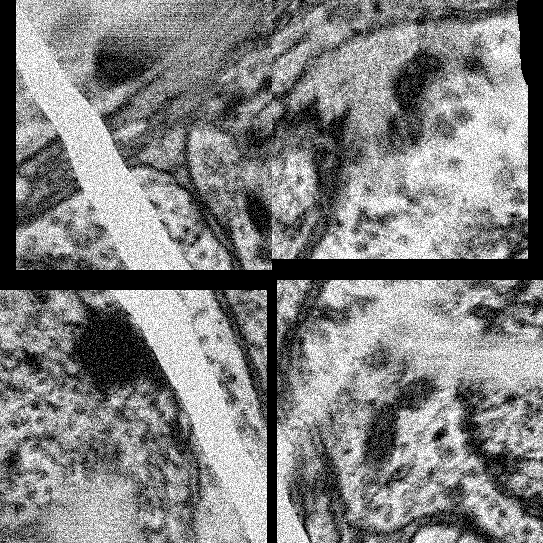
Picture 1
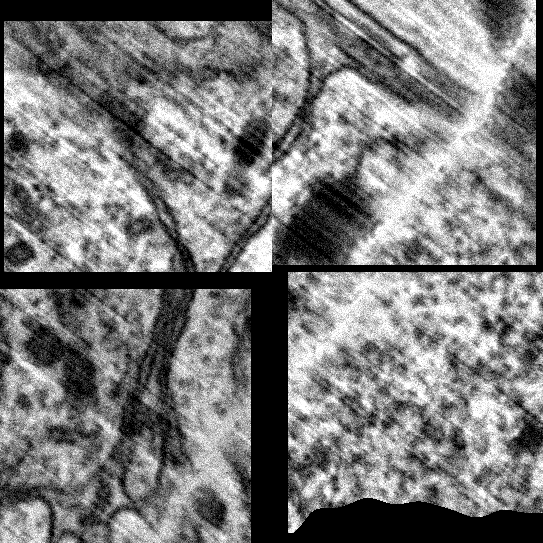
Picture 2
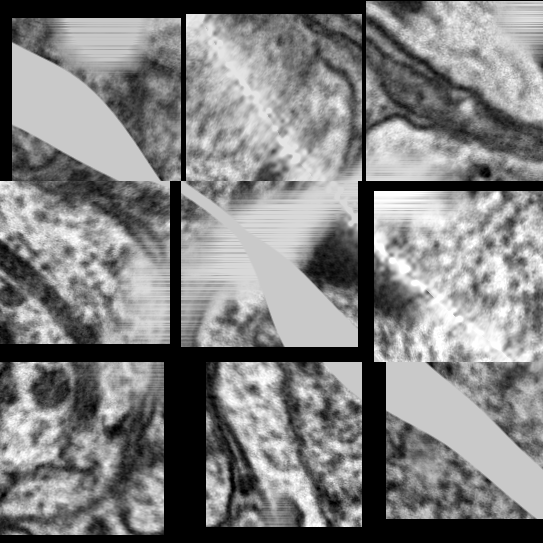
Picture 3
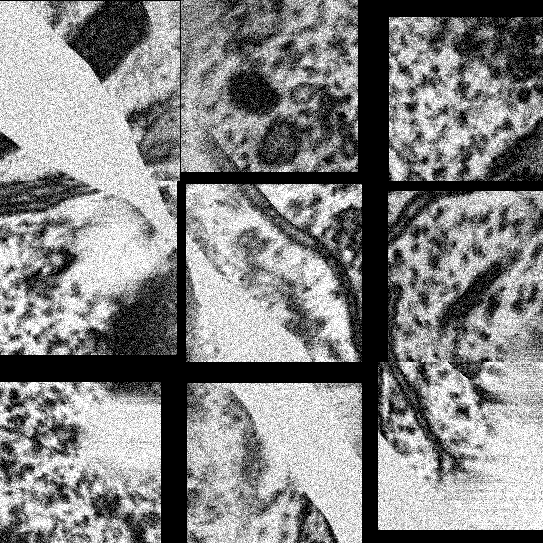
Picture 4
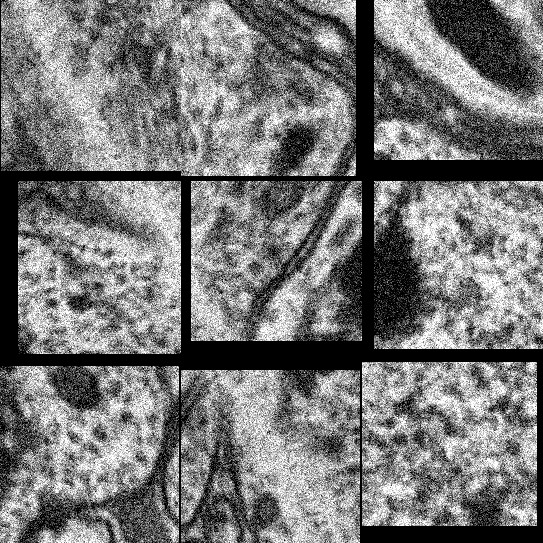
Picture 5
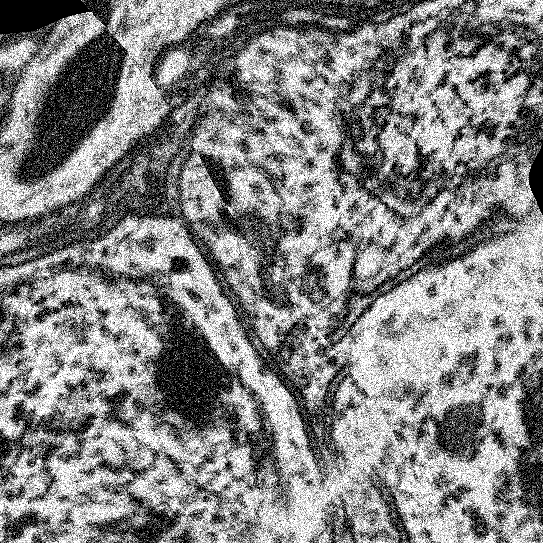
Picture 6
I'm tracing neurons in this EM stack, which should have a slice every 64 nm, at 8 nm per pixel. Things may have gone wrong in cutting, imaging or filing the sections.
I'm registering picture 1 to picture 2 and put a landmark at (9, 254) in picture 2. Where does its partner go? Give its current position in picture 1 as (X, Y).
(494, 312)

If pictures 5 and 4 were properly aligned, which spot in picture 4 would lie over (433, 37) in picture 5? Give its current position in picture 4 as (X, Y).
(153, 49)

